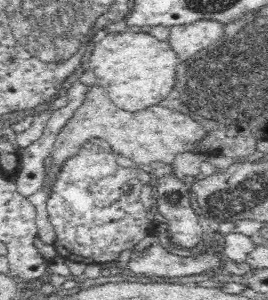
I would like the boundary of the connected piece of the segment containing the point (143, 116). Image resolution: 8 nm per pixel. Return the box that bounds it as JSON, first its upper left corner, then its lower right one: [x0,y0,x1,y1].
[48,84,210,187]

